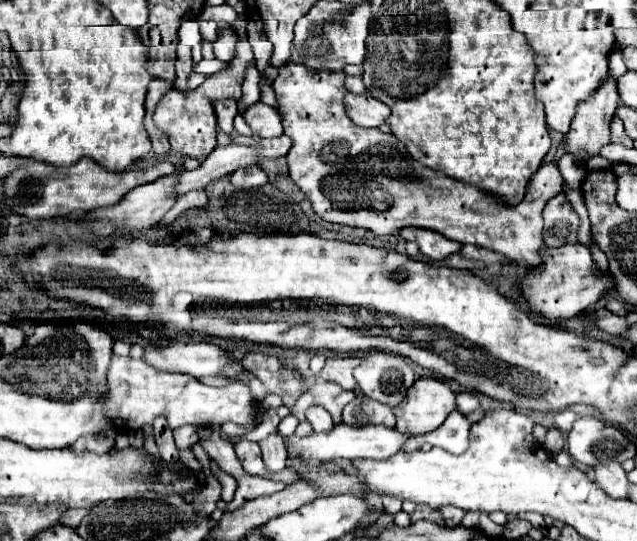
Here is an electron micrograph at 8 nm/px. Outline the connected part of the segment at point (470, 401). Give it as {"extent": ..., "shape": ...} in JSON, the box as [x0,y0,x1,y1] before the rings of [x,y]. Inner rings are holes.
{"extent":[457,392,479,412],"shape":[[[459,392],[457,394],[457,406],[463,410],[463,412],[473,412],[479,408],[479,400],[475,394],[471,392]]]}

